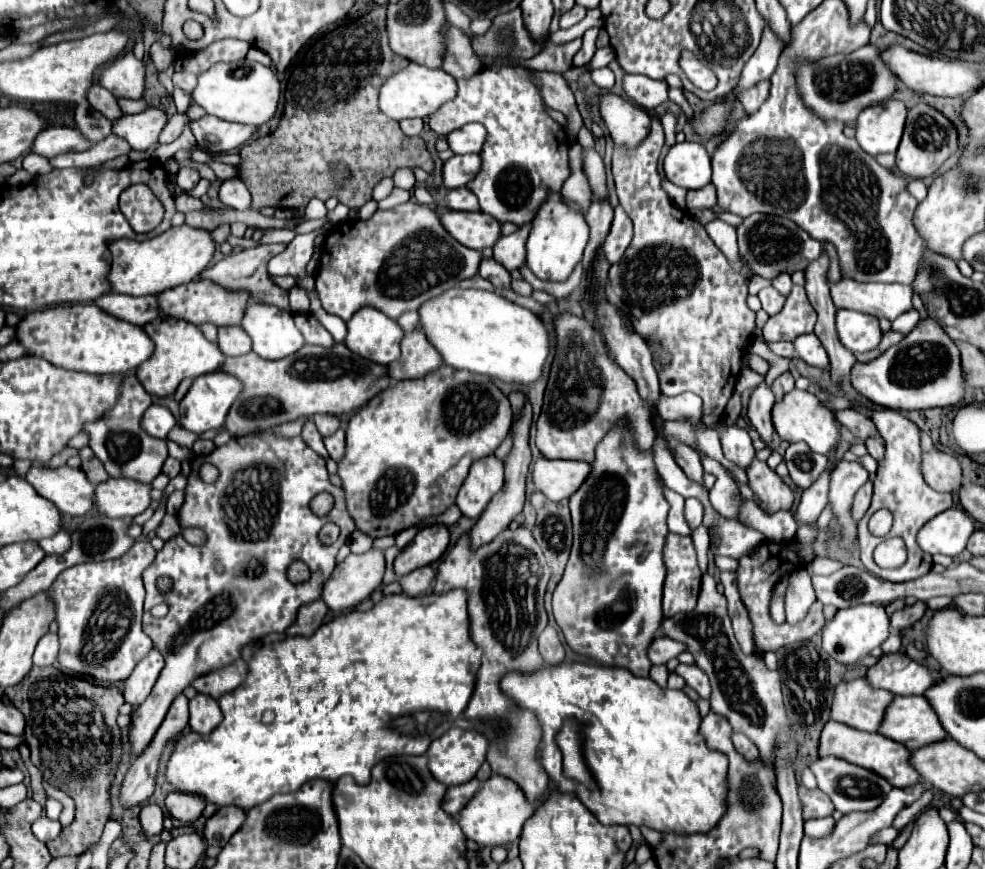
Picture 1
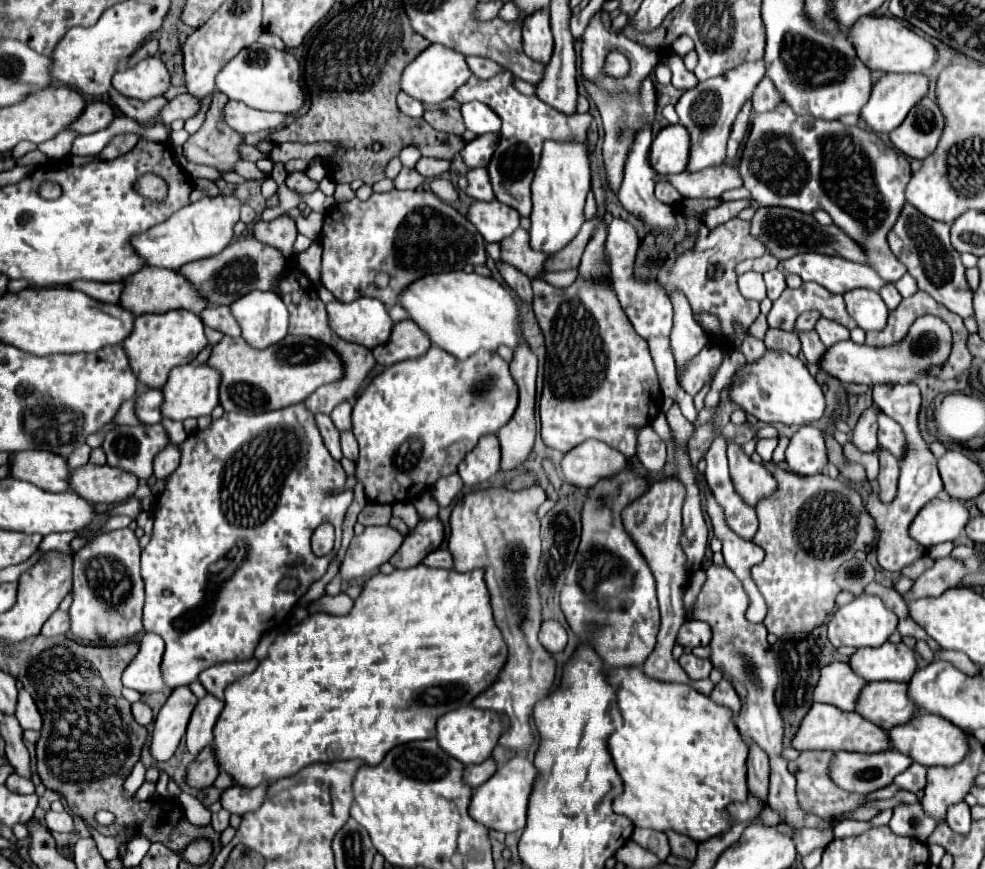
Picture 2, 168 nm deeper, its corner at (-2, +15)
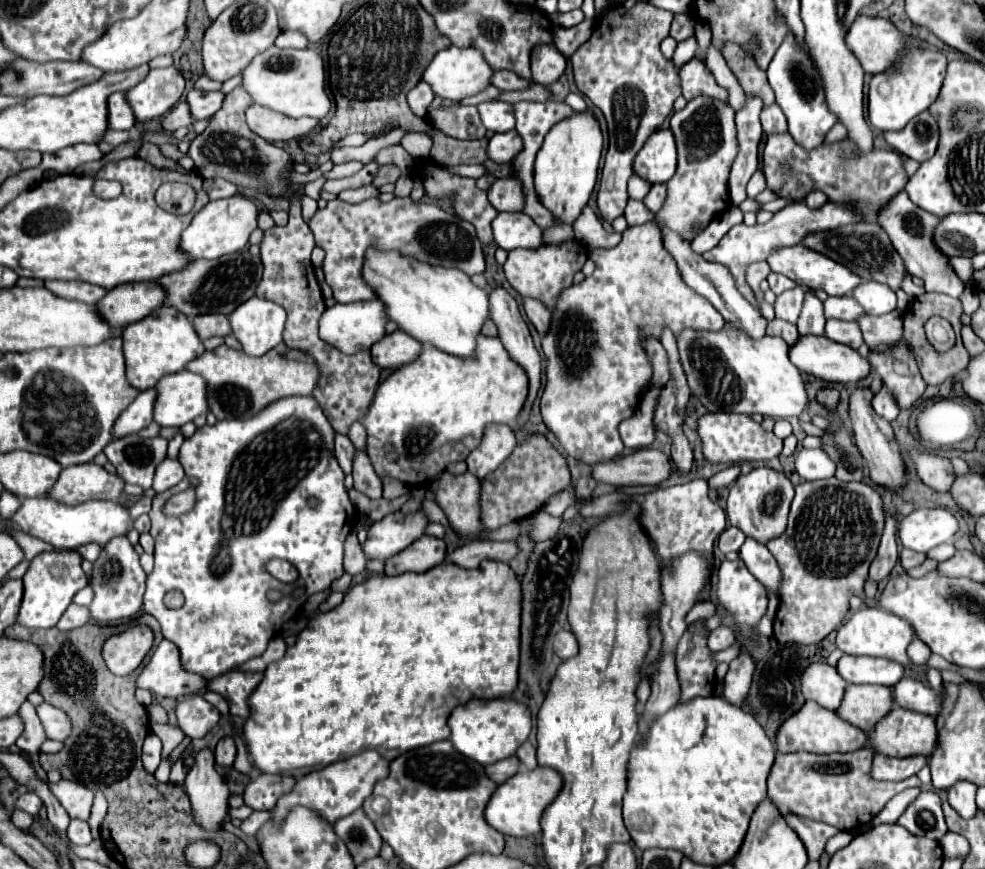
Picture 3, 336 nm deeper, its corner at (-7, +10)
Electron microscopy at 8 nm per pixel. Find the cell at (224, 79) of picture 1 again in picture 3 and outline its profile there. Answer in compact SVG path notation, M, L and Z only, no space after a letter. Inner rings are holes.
M268 48L264 54L256 56L246 70L242 72L242 86L252 94L256 104L268 106L276 112L290 114L294 118L312 116L324 118L330 108L332 100L326 92L326 68L324 60L314 50L282 50L282 48Z

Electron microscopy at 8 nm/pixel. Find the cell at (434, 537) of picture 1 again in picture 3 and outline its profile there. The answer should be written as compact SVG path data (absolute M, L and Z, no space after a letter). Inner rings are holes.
M422 536L408 548L386 560L386 574L398 576L402 572L426 572L444 562L446 544L434 536Z

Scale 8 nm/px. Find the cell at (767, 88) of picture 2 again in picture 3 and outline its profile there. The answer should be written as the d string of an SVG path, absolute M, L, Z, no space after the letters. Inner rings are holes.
M776 104L764 108L762 114L760 114L760 120L762 120L762 126L764 126L764 132L766 134L782 134L782 132L788 130L784 112Z

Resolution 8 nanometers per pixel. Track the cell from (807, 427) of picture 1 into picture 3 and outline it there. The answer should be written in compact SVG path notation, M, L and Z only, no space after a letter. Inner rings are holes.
M726 322L722 330L694 330L682 328L676 336L680 362L688 378L692 398L698 400L708 412L738 412L738 414L762 414L772 418L800 416L806 408L806 390L800 370L788 358L788 344L780 336L762 336L760 340L750 338L742 328L736 328L732 322Z

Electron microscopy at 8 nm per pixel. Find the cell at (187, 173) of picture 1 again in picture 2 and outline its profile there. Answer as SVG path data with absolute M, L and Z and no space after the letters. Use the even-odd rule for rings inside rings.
M213 93L203 127L183 145L183 155L187 161L197 165L211 165L219 171L231 169L231 165L239 161L237 149L243 141L243 135L233 133L233 129L227 129L227 125L223 125L221 113L225 103L227 97L223 93Z

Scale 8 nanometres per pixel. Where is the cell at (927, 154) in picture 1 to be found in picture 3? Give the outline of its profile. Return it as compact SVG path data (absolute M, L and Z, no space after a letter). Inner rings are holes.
M930 112L918 114L902 130L886 130L884 140L902 156L924 162L934 156L938 146L938 126Z

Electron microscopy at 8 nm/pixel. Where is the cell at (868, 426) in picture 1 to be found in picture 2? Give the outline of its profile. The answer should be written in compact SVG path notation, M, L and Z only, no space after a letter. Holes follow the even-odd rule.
M877 411L877 423L879 423L879 433L877 433L879 445L895 453L897 459L903 457L903 431L899 429L899 425L881 411Z

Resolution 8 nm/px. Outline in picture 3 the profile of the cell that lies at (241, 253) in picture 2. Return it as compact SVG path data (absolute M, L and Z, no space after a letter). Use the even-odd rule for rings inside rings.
M240 250L216 260L192 260L184 270L158 278L158 284L166 290L166 304L178 308L188 318L196 318L200 314L212 312L230 314L236 306L254 296L260 274L260 256L252 256L248 250Z

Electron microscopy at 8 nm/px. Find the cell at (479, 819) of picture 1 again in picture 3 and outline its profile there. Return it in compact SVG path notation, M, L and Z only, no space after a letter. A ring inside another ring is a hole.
M536 768L536 770L520 770L512 778L508 778L504 784L498 786L494 796L490 798L486 806L486 820L492 828L506 836L536 836L540 834L540 818L544 810L552 804L552 800L558 796L562 788L562 776L552 768Z

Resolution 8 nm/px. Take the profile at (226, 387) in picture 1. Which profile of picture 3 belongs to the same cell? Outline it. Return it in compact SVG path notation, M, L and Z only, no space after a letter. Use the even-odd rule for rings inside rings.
M188 370L168 374L156 384L154 422L160 426L184 426L208 412L204 380Z

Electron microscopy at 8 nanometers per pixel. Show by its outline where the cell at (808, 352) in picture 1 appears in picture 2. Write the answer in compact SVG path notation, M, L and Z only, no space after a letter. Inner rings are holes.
M823 317L817 321L815 331L817 331L817 335L821 337L821 341L823 341L823 345L825 345L827 349L833 347L833 345L839 343L839 341L849 339L849 329L843 329L843 325L839 325L839 323L835 323L835 321L827 321L827 319L823 319Z

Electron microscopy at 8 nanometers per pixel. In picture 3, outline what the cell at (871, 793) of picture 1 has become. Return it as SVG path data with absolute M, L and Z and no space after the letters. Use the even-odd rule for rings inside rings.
M874 756L874 764L872 764L872 778L876 780L890 780L890 782L898 782L898 780L906 780L914 774L918 774L918 770L922 766L926 766L928 758L924 756L908 756L908 758L888 758L888 756Z

